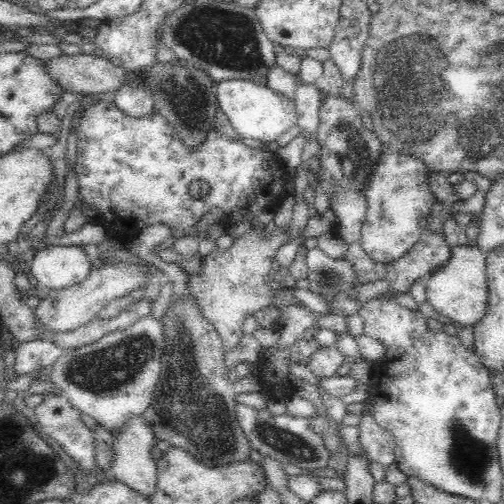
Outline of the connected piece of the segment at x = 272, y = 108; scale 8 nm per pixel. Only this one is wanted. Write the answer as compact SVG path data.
M231 79L217 82L217 104L229 118L231 125L243 138L272 142L297 125L297 104L267 86L253 80Z

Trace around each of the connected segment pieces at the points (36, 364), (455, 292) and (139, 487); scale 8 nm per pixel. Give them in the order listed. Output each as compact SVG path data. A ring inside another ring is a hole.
M47 339L30 340L29 342L15 343L14 351L16 362L13 365L13 374L34 373L37 370L50 367L62 356L63 350Z
M473 244L450 248L450 258L432 270L426 282L426 297L432 308L458 325L478 323L489 308L487 290L487 256Z
M142 416L130 418L124 422L124 426L117 429L120 432L114 441L115 457L111 464L110 471L120 482L128 485L130 490L150 498L157 487L157 463L152 459L152 448L157 437L153 429L145 424ZM153 446L153 447L152 447Z

